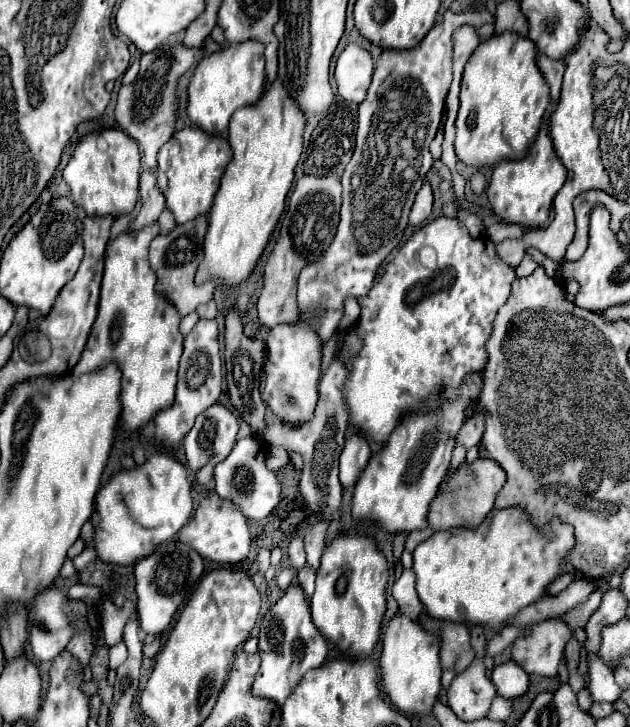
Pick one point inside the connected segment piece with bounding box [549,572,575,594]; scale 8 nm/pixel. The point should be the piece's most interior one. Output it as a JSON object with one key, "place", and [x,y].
{"place":[561,583]}

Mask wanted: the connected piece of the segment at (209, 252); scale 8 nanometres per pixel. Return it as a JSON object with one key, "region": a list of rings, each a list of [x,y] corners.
{"region":[[[277,80],[267,86],[259,104],[239,108],[239,112],[231,116],[229,144],[233,160],[223,174],[221,188],[211,208],[209,230],[203,244],[205,258],[195,276],[197,284],[207,280],[241,284],[251,274],[285,208],[293,170],[303,148],[305,124],[307,114],[295,104],[295,100],[291,100],[287,88]]]}

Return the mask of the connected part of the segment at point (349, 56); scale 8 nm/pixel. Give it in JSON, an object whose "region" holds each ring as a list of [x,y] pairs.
{"region":[[[349,42],[347,48],[339,54],[335,66],[337,96],[345,102],[361,104],[371,84],[371,76],[373,76],[371,54],[359,44]]]}

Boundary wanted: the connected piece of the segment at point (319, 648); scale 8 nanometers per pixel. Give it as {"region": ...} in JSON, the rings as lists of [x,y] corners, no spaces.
{"region":[[[289,586],[283,598],[279,598],[275,606],[269,610],[269,614],[271,616],[265,616],[265,624],[261,624],[259,632],[261,668],[253,682],[253,694],[283,704],[291,694],[291,690],[297,686],[297,682],[303,678],[303,674],[323,664],[327,656],[325,650],[327,642],[323,634],[315,628],[311,620],[309,600],[303,588],[299,586]]]}

